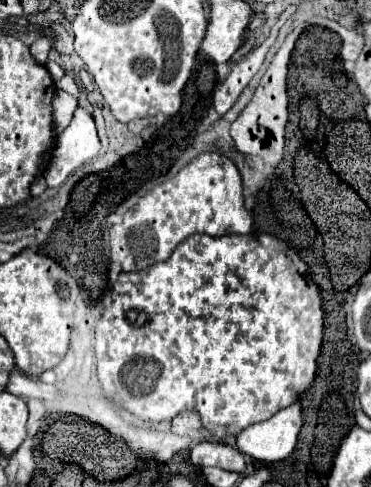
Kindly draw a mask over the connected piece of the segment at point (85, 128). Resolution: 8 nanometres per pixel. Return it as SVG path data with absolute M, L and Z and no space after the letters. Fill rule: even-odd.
M76 109L70 125L58 137L58 147L44 173L48 187L60 187L66 177L80 165L92 161L100 151L96 125L84 109Z

